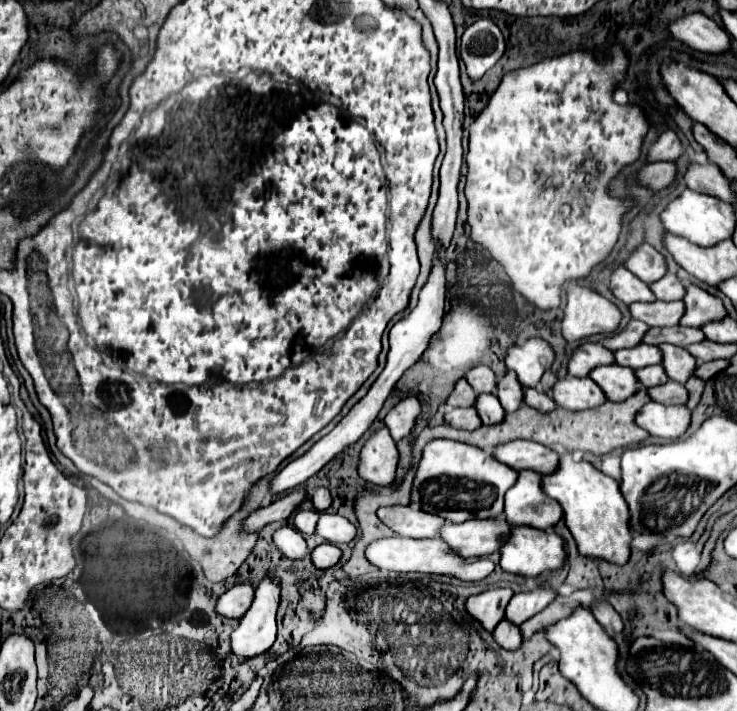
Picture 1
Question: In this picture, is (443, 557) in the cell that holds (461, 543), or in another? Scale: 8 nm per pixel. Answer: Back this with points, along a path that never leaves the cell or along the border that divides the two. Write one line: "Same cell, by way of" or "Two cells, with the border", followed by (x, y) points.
Two cells, with the border (438, 537), (444, 543), (447, 543), (453, 552), (456, 552), (463, 558), (489, 557)

